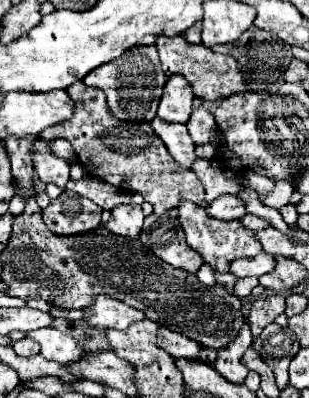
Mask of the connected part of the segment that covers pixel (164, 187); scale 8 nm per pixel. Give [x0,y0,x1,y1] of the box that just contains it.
[42,81,204,215]

